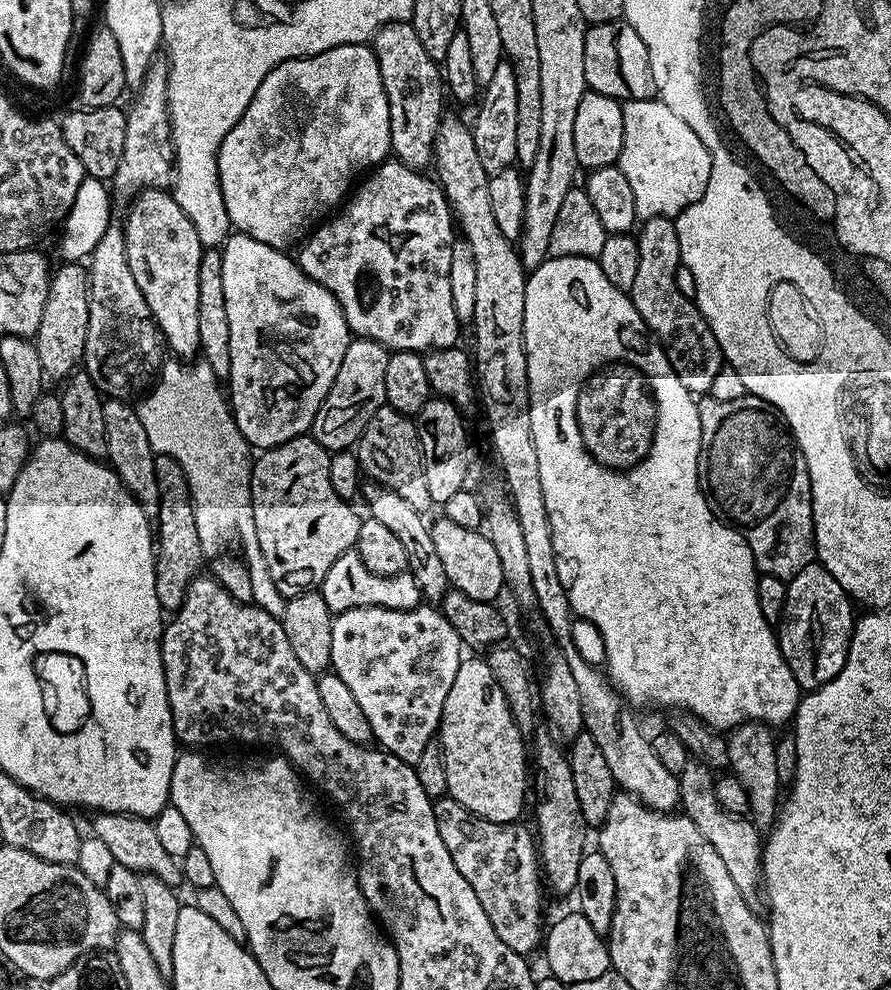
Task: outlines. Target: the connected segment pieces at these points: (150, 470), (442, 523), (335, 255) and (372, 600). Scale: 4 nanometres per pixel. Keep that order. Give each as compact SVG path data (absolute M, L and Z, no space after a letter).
M108 398L102 406L102 419L106 421L106 460L116 479L126 489L130 490L133 501L139 504L143 511L152 514L160 507L158 498L158 478L154 478L154 462L157 453L152 451L150 437L146 434L146 426L142 426L142 418L135 407L132 408L127 399Z
M443 518L431 525L434 547L442 557L442 567L446 570L449 585L455 591L466 594L466 598L474 598L478 602L492 602L496 595L505 591L502 561L498 559L498 550L486 537L483 531L466 530L466 526L458 526L458 522L450 522Z
M389 158L384 163L376 165L359 181L358 187L347 197L346 203L331 219L312 229L307 239L299 245L298 263L301 270L311 280L318 282L326 290L330 290L330 294L334 294L334 298L348 323L348 331L353 337L373 340L392 352L424 354L437 348L457 347L459 340L456 339L459 338L460 331L462 331L458 314L454 314L454 294L450 294L450 258L452 257L453 243L454 217L439 183L431 175L415 172L413 168L406 166L402 161Z
M354 550L343 552L338 558L338 562L334 562L334 566L330 566L330 570L326 570L326 578L320 583L318 596L333 614L370 606L390 610L410 610L419 608L422 604L420 587L411 572L403 572L397 576L373 574L366 568L366 562L362 562L362 558Z

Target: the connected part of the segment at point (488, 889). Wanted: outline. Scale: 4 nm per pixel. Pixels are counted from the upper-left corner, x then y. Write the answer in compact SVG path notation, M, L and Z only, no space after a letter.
M451 798L437 799L434 804L438 834L442 834L442 842L446 842L446 850L450 850L450 858L454 858L454 866L470 882L474 894L478 894L478 902L482 902L482 910L486 910L486 918L490 918L490 926L494 926L494 934L510 946L519 956L527 957L541 947L544 924L544 904L540 901L540 884L542 888L542 864L538 859L538 844L534 832L524 822L499 824L490 822L481 816L475 816L466 806Z

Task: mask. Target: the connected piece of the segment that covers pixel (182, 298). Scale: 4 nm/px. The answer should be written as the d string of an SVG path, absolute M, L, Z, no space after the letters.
M163 188L143 189L127 208L128 217L122 220L122 227L130 274L134 274L134 282L138 282L138 290L142 290L152 317L164 335L167 351L171 355L173 352L176 358L195 357L200 350L198 264L204 253L198 234L190 218L182 214L175 195Z

